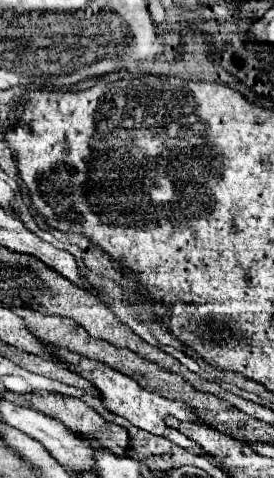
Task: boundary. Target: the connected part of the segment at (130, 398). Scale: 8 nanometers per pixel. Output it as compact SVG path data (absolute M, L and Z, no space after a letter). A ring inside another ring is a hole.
M52 348L52 350L54 350L56 356L58 356L58 354L62 356L60 360L66 362L70 370L82 374L86 380L90 380L90 382L100 390L100 398L102 398L102 402L106 404L106 408L110 408L110 412L114 412L114 414L126 418L128 422L132 422L134 426L138 426L138 428L142 428L142 430L146 430L146 432L152 432L152 434L156 434L156 436L164 436L164 438L168 438L170 442L178 444L178 446L182 446L182 448L186 448L186 450L190 450L190 452L194 452L194 454L206 454L194 440L186 438L184 434L180 434L178 430L172 430L172 428L166 424L166 418L168 418L168 416L174 416L174 418L178 418L178 420L186 420L186 422L204 422L190 406L186 406L186 404L180 402L180 400L170 400L170 398L162 398L162 396L158 396L158 394L154 394L154 392L148 392L148 390L144 390L136 380L124 376L124 374L118 372L118 370L112 370L110 366L106 366L106 364L102 364L102 362L96 362L96 360L90 360L90 358L80 358L80 360L76 360L76 362L72 364L72 352L62 350L62 348Z

